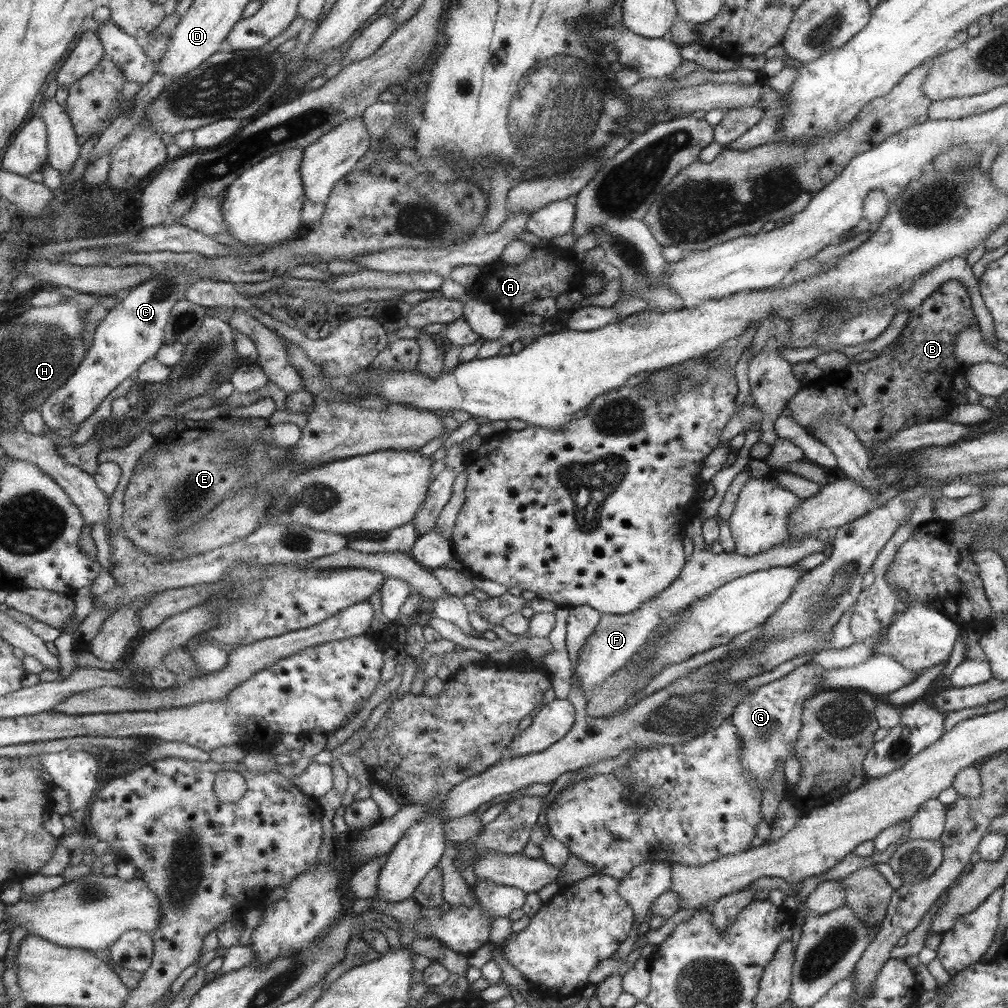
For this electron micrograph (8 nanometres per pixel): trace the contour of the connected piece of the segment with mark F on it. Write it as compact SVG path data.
M692 517L689 520L685 525L684 532L685 538L692 541L693 550L689 556L689 561L685 563L684 570L673 580L671 586L661 591L655 598L649 599L648 602L641 603L633 612L602 614L593 632L585 639L578 651L575 667L575 678L579 680L579 687L584 693L593 690L597 684L603 682L602 680L611 676L612 672L620 669L639 651L648 638L653 636L653 632L659 626L659 623L678 610L682 610L695 600L711 594L713 590L723 587L730 580L773 567L791 567L811 553L822 553L824 546L828 544L818 540L817 534L808 534L807 536L800 536L799 539L790 539L788 542L759 553L759 555L743 557L735 552L719 552L718 554L705 549L701 535L701 520L698 517Z

